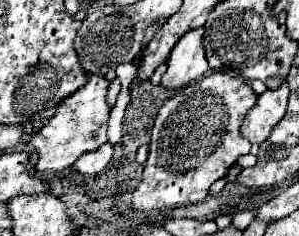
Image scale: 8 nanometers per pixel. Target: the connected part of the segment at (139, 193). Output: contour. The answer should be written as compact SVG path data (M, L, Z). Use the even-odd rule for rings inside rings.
M224 73L206 75L168 99L156 115L148 161L132 193L132 209L170 209L202 201L210 185L224 177L240 155L250 153L250 143L242 137L240 127L254 103L256 95L250 83ZM174 117L178 119L174 121Z

